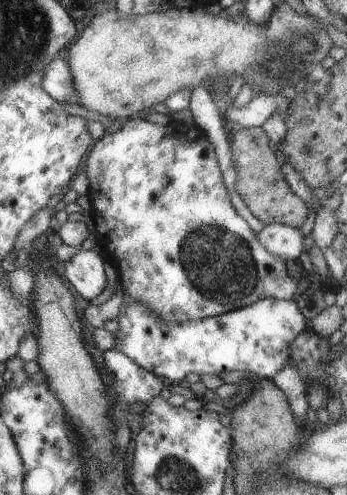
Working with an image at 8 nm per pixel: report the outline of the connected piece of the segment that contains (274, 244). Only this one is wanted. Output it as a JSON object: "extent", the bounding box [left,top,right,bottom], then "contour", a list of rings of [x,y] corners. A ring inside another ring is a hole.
{"extent":[256,222,304,263],"contour":[[[274,222],[264,225],[256,237],[267,252],[279,257],[284,263],[289,259],[297,261],[303,251],[304,241],[299,228]]]}

